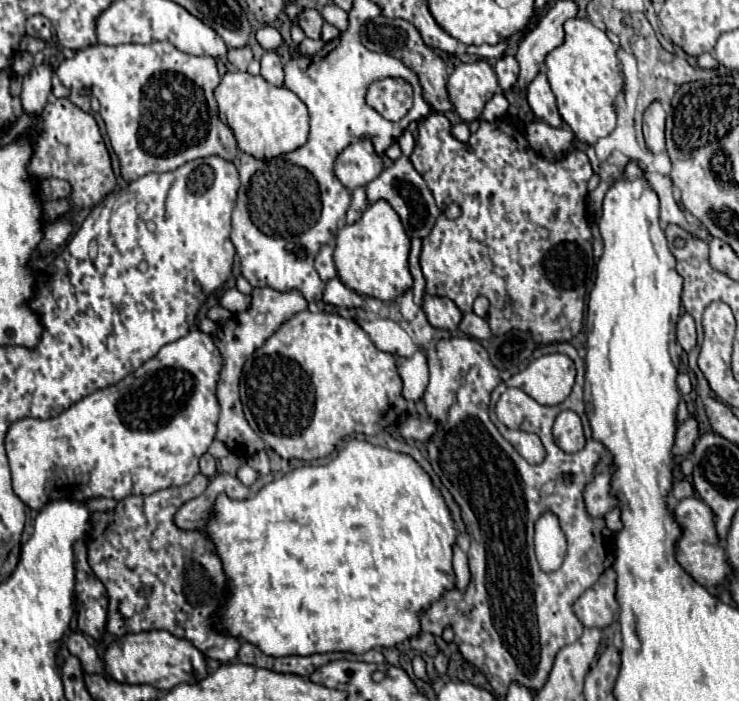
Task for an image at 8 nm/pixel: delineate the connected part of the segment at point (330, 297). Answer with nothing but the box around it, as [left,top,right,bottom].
[324,278,362,308]

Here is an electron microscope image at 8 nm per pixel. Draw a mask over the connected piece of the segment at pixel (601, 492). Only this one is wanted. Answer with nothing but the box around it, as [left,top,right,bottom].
[584,470,618,516]

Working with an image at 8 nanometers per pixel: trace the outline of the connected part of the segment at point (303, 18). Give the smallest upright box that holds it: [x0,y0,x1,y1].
[298,8,322,40]

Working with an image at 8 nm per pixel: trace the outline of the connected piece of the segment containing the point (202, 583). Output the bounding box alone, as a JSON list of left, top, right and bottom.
[88,474,238,662]

